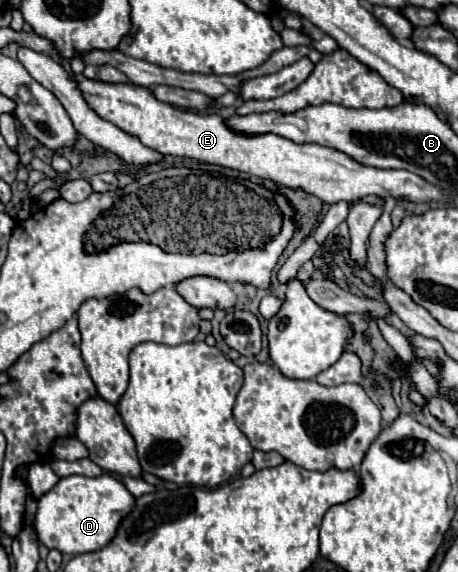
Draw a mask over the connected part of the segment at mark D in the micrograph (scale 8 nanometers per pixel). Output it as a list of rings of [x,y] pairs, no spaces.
[[[70,475],[60,479],[48,493],[38,499],[34,529],[38,541],[48,549],[56,549],[64,555],[90,553],[110,543],[110,537],[114,537],[114,529],[118,529],[120,519],[130,513],[130,505],[134,505],[134,497],[124,487],[124,483],[112,475]]]

